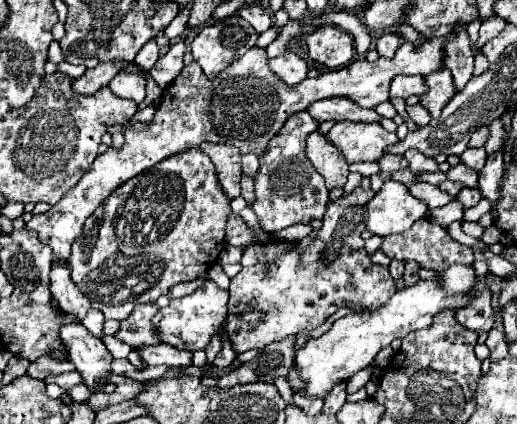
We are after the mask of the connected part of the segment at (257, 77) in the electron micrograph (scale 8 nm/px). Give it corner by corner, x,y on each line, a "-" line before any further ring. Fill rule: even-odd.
450,33
444,37
426,39
420,45
404,41
392,59
380,57
374,63
358,59
340,71
326,71
320,77
304,79
296,87
284,85
284,81
280,81
280,77
268,67
266,49
256,45
212,81
208,81
200,65
192,61
164,89
162,101
152,119
152,127
148,131
124,131
126,143
120,149
110,147
108,153
98,155
92,169
48,213
34,215
26,227
36,231
40,241
52,247
54,263
64,261
70,257
70,247
80,237
84,221
96,211
96,207
102,205
116,187
154,167
162,159
188,147
198,147
200,141
236,145
242,155
254,153
262,157
270,139
278,135
280,127
290,115
304,111
314,101
326,97
348,97
362,107
376,107
378,103
388,101
388,85
396,75
428,75
442,69
444,45
448,41

